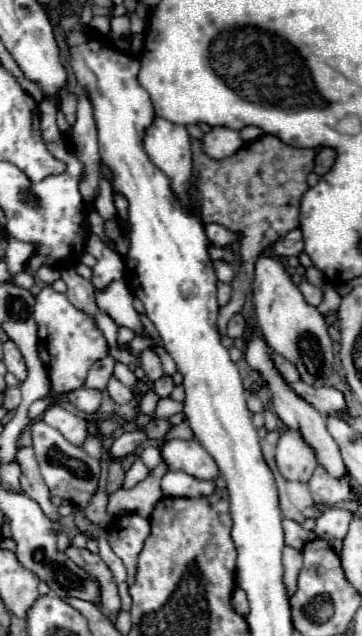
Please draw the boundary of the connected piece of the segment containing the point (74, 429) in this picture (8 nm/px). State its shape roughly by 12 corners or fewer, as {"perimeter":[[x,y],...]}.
{"perimeter":[[60,405],[42,421],[58,429],[72,445],[82,447],[88,423]]}

